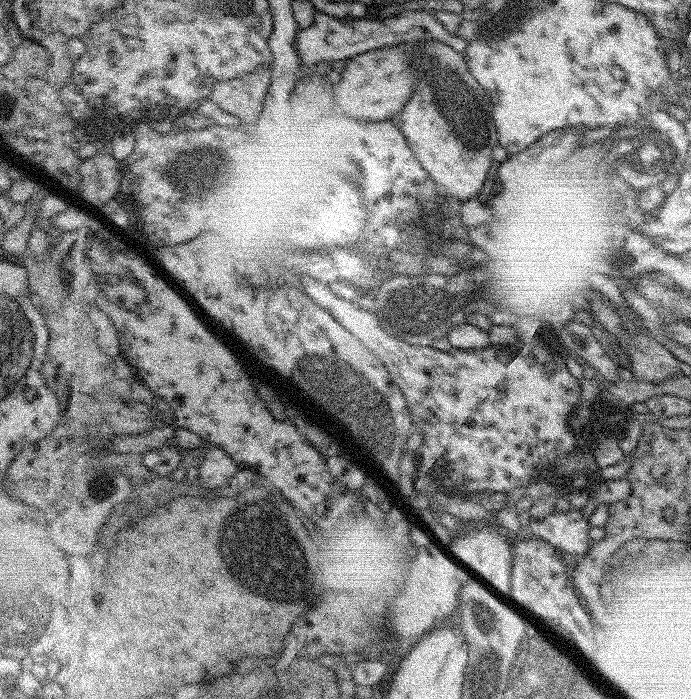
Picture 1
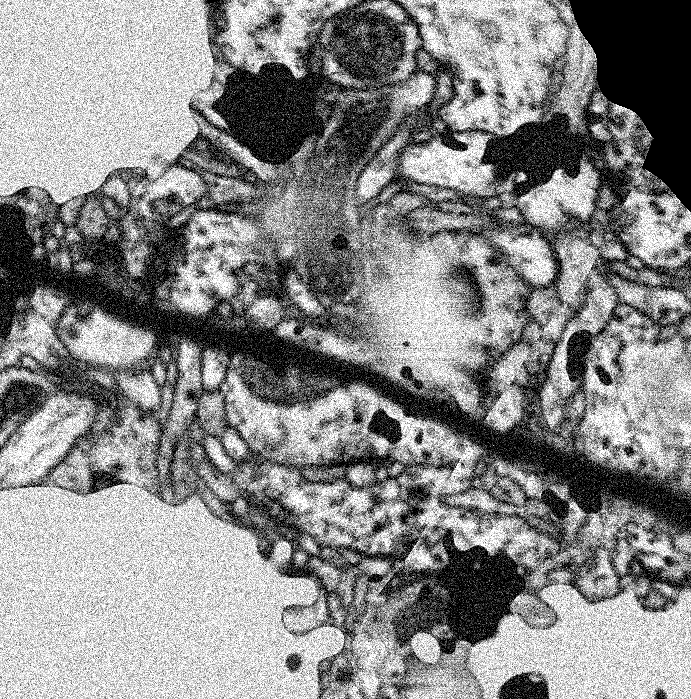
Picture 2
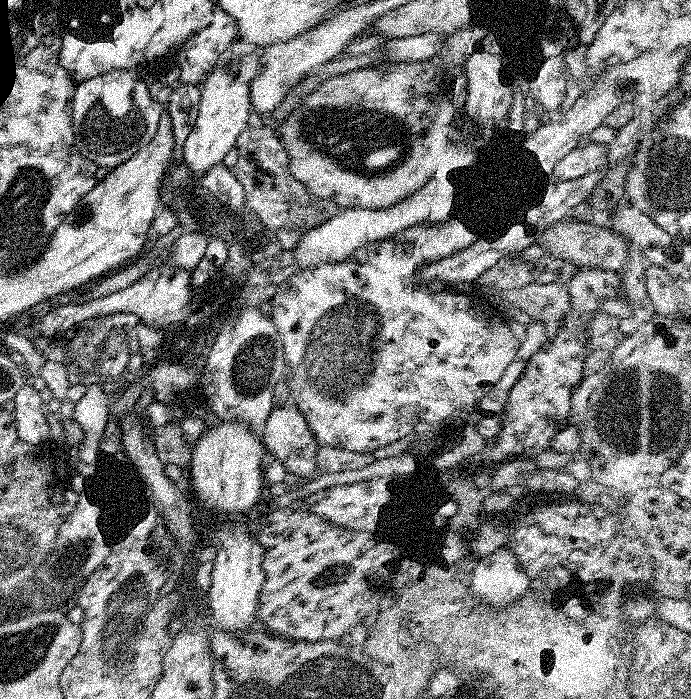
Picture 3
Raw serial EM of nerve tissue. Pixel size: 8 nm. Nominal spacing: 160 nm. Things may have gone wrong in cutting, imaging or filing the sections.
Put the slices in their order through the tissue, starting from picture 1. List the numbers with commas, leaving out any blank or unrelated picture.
1, 2, 3

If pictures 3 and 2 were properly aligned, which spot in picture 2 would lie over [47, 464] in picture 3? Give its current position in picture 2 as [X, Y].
[43, 197]

